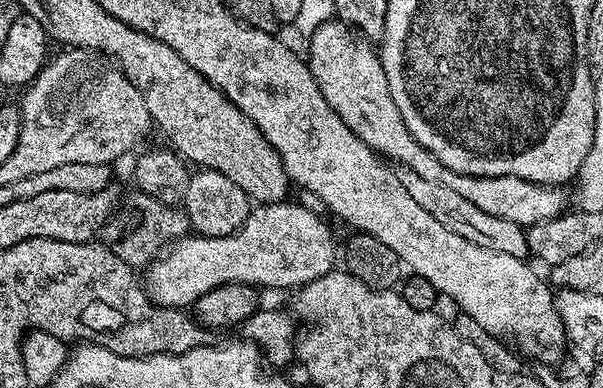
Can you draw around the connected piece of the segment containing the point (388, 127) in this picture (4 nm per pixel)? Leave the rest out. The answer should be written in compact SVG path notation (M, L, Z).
M338 18L326 20L310 36L309 44L311 56L306 57L307 66L325 102L329 102L341 122L345 122L345 126L349 126L349 130L353 130L353 134L357 134L357 138L361 138L361 142L378 152L380 157L393 160L396 163L394 165L399 168L413 170L421 178L453 189L467 201L476 204L480 210L493 214L493 218L517 222L524 230L534 224L556 219L565 212L568 205L563 197L562 187L534 184L525 178L512 176L457 174L457 170L449 170L449 166L429 154L429 150L425 150L425 146L421 146L421 142L417 142L413 134L409 134L409 126L405 126L405 118L401 118L401 110L397 110L397 102L393 102L393 94L389 94L389 78L385 78L378 51L370 39L356 35L352 25L345 24Z

